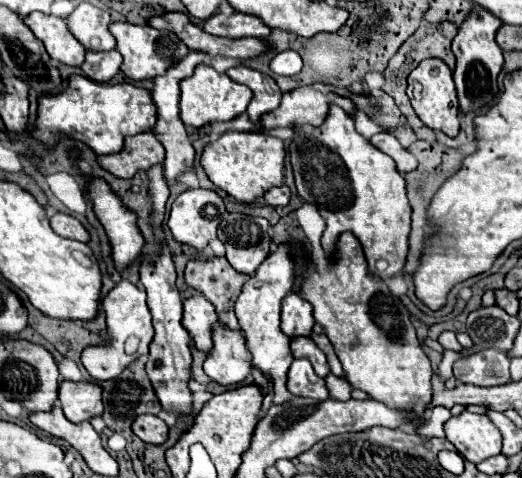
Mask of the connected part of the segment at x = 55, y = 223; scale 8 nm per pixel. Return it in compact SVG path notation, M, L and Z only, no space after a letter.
M56 212L52 218L50 218L50 226L56 234L64 236L64 238L72 238L72 240L78 240L78 242L88 242L90 240L90 234L88 230L70 214L64 214L64 212Z

